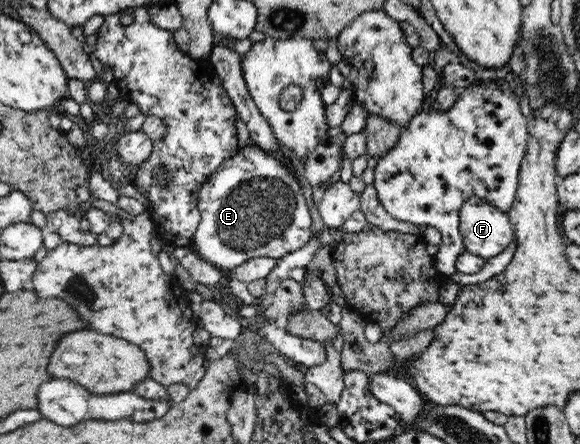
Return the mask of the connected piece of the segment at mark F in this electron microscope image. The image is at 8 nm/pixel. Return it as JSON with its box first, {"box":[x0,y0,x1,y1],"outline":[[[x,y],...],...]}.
{"box":[459,197,515,259],"outline":[[[479,197],[468,198],[462,203],[459,232],[465,250],[483,259],[498,256],[515,240],[507,214]]]}

